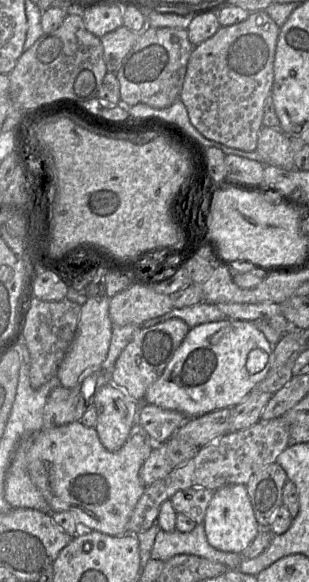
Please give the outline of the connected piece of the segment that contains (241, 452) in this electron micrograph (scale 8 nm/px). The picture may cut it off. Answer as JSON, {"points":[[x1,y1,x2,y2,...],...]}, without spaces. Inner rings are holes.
{"points":[[282,417,259,421,246,429,228,432,216,441,201,447,186,463,175,467,164,478,146,486,127,523,127,534,139,534,156,524,163,502,171,499,179,490,200,487,216,491,226,485,246,485,254,474,275,463,278,456,289,446,290,429,291,424]]}

